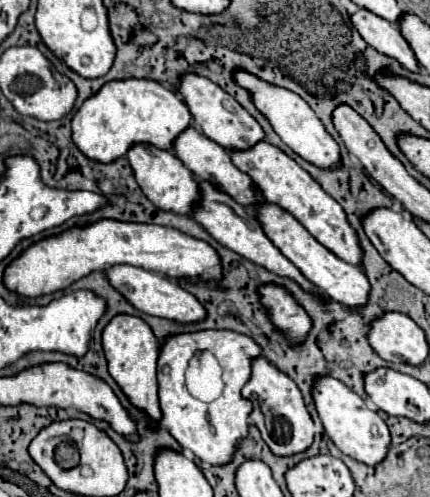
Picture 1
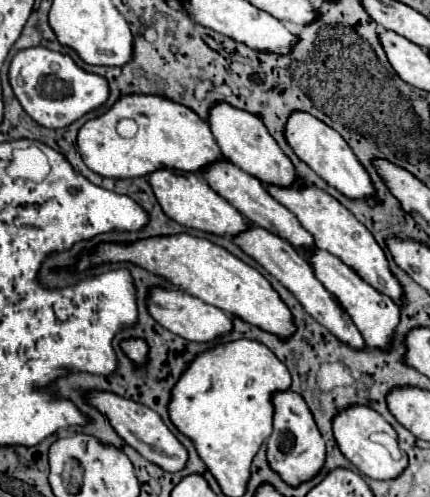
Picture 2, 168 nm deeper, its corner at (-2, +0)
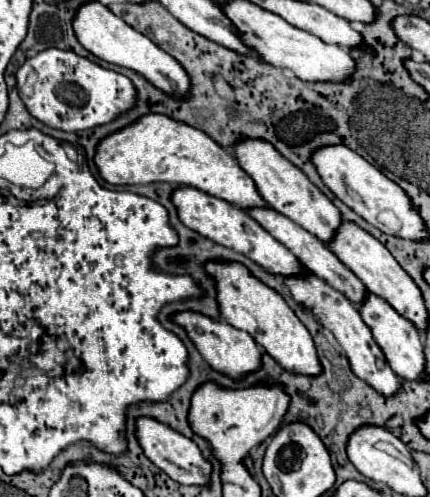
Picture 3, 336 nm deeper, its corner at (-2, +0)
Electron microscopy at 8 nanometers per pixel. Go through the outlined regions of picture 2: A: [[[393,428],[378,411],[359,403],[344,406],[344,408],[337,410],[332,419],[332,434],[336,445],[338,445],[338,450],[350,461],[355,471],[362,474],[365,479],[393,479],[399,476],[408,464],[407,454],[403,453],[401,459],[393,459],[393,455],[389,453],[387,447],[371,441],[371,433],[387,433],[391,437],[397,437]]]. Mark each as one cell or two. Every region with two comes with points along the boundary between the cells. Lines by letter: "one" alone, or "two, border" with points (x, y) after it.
A: one

